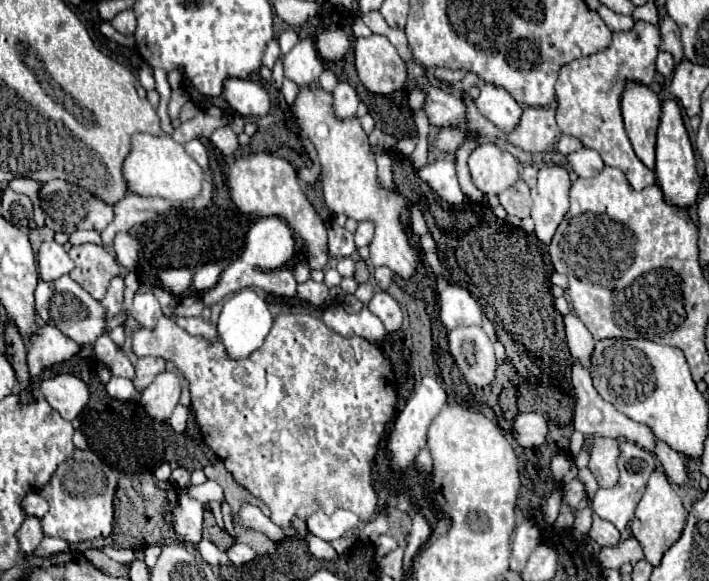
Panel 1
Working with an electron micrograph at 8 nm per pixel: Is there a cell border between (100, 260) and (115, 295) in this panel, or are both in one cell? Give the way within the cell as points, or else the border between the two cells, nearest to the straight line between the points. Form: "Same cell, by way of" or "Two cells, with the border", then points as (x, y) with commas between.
Two cells, with the border (100, 301), (104, 299), (110, 282), (114, 278), (117, 278), (119, 275), (122, 275)

